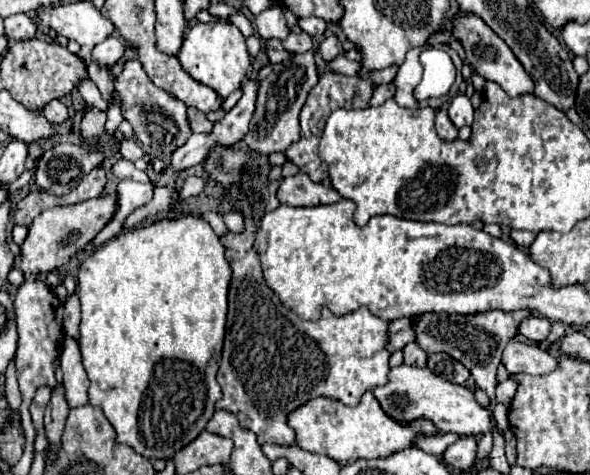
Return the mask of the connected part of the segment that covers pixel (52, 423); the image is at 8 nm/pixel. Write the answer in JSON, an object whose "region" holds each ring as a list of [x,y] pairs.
{"region":[[[57,383],[53,387],[51,401],[47,403],[47,409],[45,409],[45,435],[51,445],[59,445],[67,413],[69,413],[69,405],[65,399],[65,387]]]}

